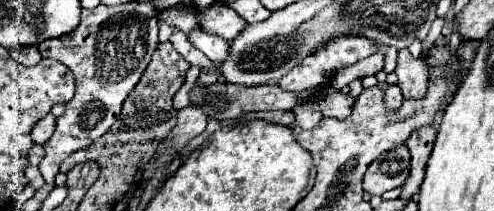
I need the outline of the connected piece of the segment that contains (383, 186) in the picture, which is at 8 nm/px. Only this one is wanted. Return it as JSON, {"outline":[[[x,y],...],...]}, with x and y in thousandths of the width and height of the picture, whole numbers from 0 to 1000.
{"outline":[[[804,687],[787,706],[779,735],[759,754],[735,848],[735,896],[747,924],[775,924],[800,886],[812,886],[828,839],[832,735],[824,687]]]}

